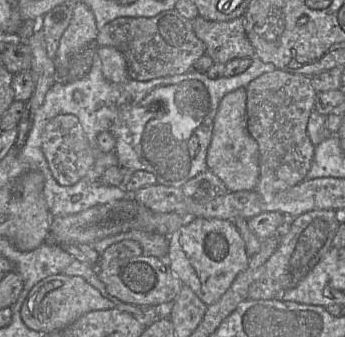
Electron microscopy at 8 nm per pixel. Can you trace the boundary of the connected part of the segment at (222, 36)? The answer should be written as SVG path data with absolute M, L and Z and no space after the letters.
M201 16L190 20L195 35L205 46L205 55L214 63L255 57L255 51L244 29L244 18L232 21L209 21Z

